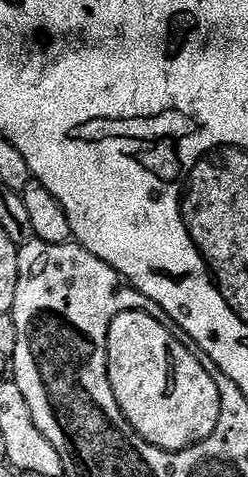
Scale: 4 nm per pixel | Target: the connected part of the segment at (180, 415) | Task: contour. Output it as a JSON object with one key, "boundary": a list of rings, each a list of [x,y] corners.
{"boundary":[[[127,310],[119,313],[111,322],[110,335],[107,336],[108,375],[111,386],[114,388],[115,399],[121,404],[128,422],[139,432],[140,438],[146,439],[148,443],[154,444],[156,447],[176,453],[200,443],[213,434],[214,428],[218,424],[218,417],[221,416],[221,398],[215,375],[211,371],[209,373],[206,370],[207,365],[202,360],[201,363],[164,325],[166,324],[161,319],[150,316],[144,310]]]}

